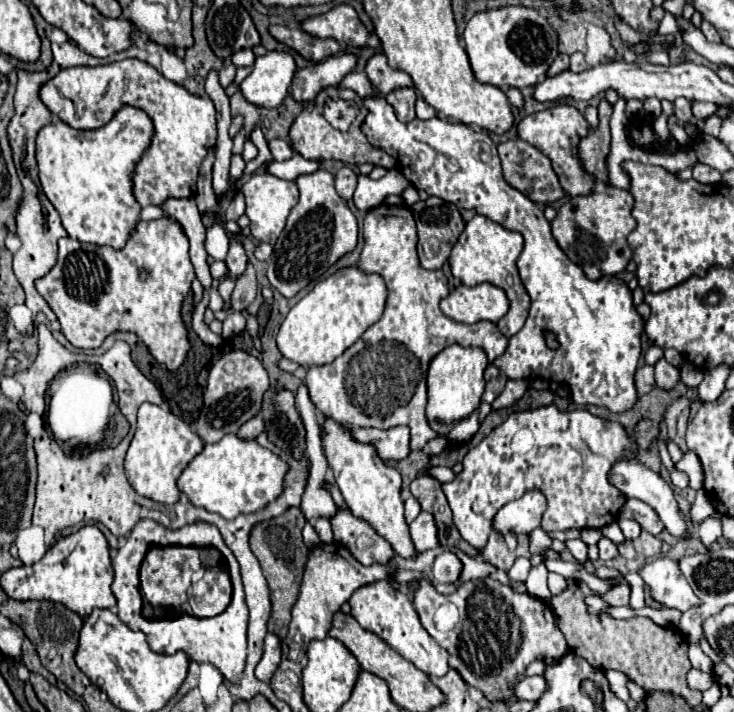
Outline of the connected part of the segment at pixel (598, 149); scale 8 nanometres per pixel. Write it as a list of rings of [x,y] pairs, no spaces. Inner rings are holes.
[[[602,100],[598,106],[600,126],[598,130],[592,130],[582,142],[580,142],[580,158],[584,164],[584,170],[594,174],[596,180],[606,182],[606,154],[610,146],[610,126],[608,120],[612,116],[612,106]]]

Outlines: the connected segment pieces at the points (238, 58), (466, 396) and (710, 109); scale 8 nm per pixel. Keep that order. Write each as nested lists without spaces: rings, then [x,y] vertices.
[[[250,48],[240,50],[240,52],[234,52],[234,54],[232,54],[232,62],[234,62],[236,66],[252,66],[252,64],[254,64],[254,54],[252,54]]]
[[[452,344],[444,348],[428,368],[428,406],[426,418],[430,422],[454,424],[462,418],[468,418],[478,406],[480,396],[484,392],[484,368],[488,366],[488,358],[482,348],[462,348]]]
[[[693,101],[691,105],[693,116],[698,119],[707,119],[715,112],[716,108],[715,104],[701,101]]]

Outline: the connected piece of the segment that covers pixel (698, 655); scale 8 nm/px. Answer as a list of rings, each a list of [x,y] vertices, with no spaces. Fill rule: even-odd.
[[[690,644],[690,648],[688,648],[688,656],[690,656],[690,662],[692,662],[692,666],[694,668],[698,668],[698,670],[702,670],[702,672],[712,672],[712,660],[700,650],[700,646],[698,644]]]

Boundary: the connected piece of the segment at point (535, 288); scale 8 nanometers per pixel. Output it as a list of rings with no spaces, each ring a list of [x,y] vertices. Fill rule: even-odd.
[[[384,96],[364,98],[364,106],[368,108],[368,114],[364,118],[362,132],[366,134],[372,146],[382,148],[384,152],[388,152],[392,158],[398,160],[398,170],[412,182],[412,186],[426,190],[430,196],[438,196],[446,202],[452,202],[458,208],[466,210],[474,208],[478,214],[488,216],[490,220],[508,230],[516,230],[524,238],[524,250],[518,258],[518,270],[522,284],[526,286],[532,300],[530,314],[524,328],[510,338],[506,352],[498,356],[492,364],[514,380],[518,378],[532,380],[538,376],[546,380],[552,378],[568,388],[574,404],[604,406],[612,412],[626,412],[634,408],[638,400],[634,374],[638,368],[638,356],[642,354],[642,332],[646,322],[634,308],[632,290],[628,288],[628,284],[618,276],[602,276],[598,280],[590,280],[588,276],[584,276],[584,270],[578,264],[568,260],[564,250],[556,244],[550,232],[550,222],[544,218],[544,212],[532,200],[528,200],[528,196],[512,188],[502,178],[496,144],[492,142],[488,132],[474,130],[466,124],[452,124],[442,118],[432,120],[414,118],[404,124],[396,118],[394,108],[386,102]],[[546,332],[552,332],[556,336],[558,340],[556,350],[552,350],[546,344]]]

